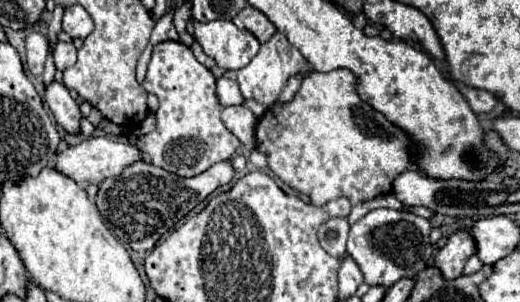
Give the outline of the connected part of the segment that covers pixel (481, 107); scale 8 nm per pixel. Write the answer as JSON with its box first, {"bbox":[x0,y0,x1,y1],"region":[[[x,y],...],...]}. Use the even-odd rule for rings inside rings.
{"bbox":[462,88,498,114],"region":[[[462,88],[464,98],[470,102],[470,108],[476,114],[486,114],[492,112],[492,108],[498,104],[498,98],[486,90],[478,90],[478,88]]]}

